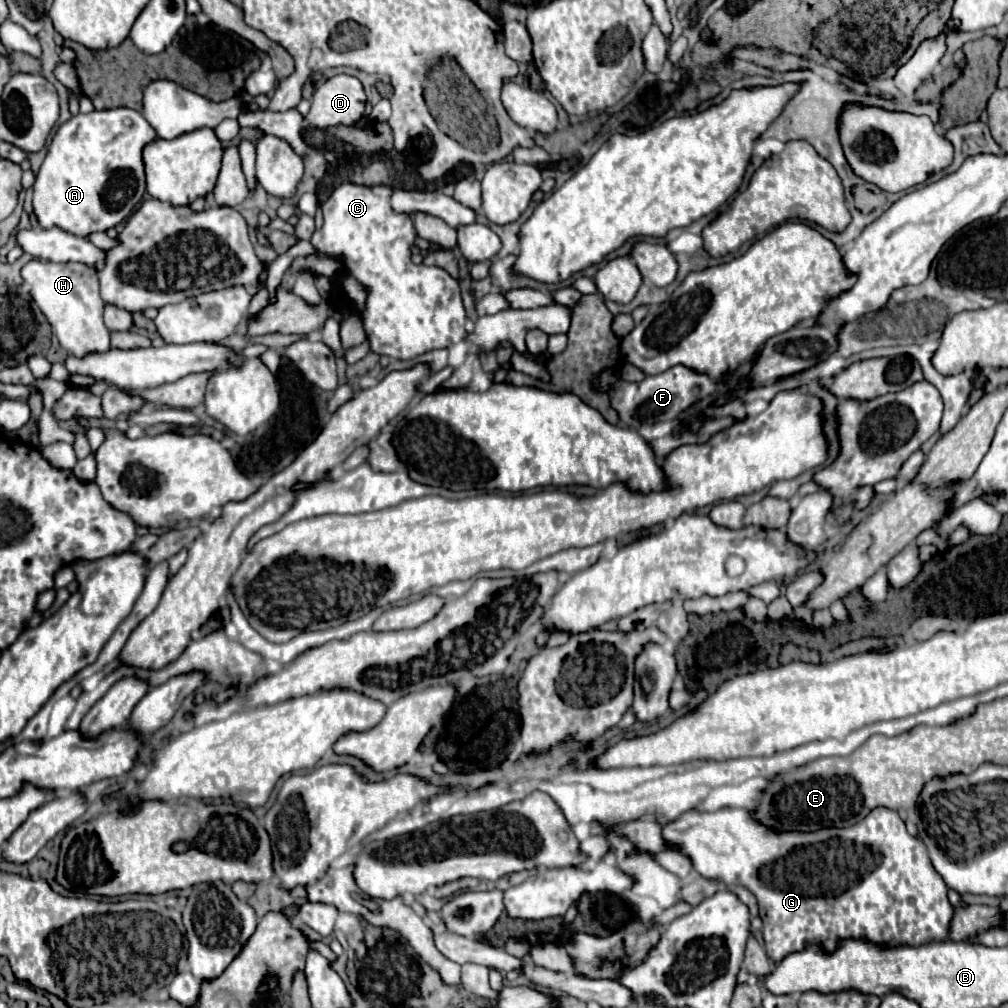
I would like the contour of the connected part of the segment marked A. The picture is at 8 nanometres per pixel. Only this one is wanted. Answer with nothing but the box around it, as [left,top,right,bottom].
[34,108,156,236]

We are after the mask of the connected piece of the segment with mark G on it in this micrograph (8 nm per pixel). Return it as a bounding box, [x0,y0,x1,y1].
[662,784,952,964]

